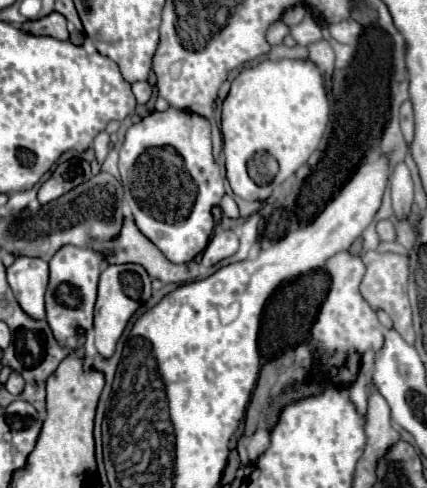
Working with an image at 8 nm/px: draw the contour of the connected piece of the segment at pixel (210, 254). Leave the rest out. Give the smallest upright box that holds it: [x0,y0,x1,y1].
[201,229,239,267]

